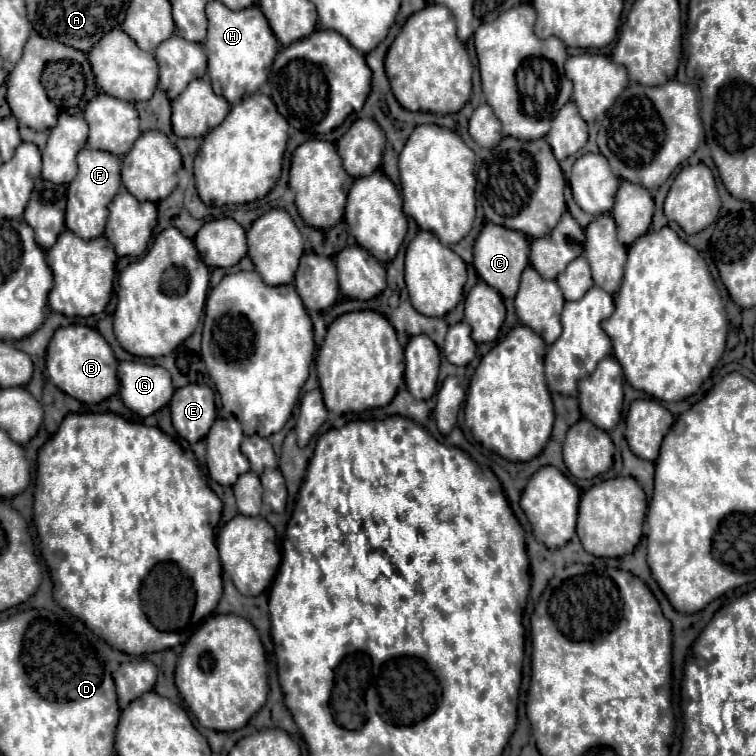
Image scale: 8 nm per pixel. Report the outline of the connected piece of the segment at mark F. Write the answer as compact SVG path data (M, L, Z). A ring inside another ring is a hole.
M84 147L78 155L78 175L68 185L68 205L66 205L66 227L80 235L82 239L94 239L104 233L108 203L120 189L120 159L108 155L108 151L92 151Z

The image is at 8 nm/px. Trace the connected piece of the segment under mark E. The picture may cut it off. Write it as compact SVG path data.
M196 383L180 387L170 401L170 411L172 425L178 435L188 443L196 443L206 437L210 425L216 419L214 391L206 385Z

